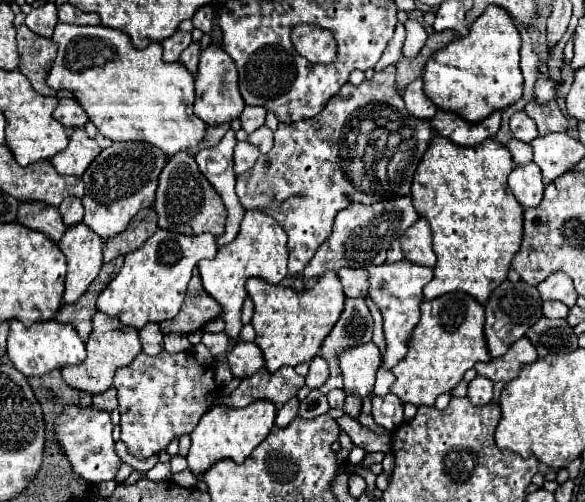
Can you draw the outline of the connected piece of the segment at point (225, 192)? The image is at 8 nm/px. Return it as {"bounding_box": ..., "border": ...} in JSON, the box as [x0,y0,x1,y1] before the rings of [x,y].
{"bounding_box":[196,129,244,245],"border":[[[228,129],[226,135],[222,137],[222,141],[216,147],[208,147],[202,149],[196,155],[196,163],[202,171],[202,175],[212,183],[212,187],[218,191],[218,195],[224,201],[224,207],[228,211],[228,221],[226,221],[226,233],[220,235],[216,239],[218,245],[226,245],[230,243],[240,227],[244,209],[240,207],[240,201],[236,197],[234,185],[236,185],[236,173],[232,167],[232,159],[234,159],[234,147],[236,147],[236,137],[234,131]]]}

